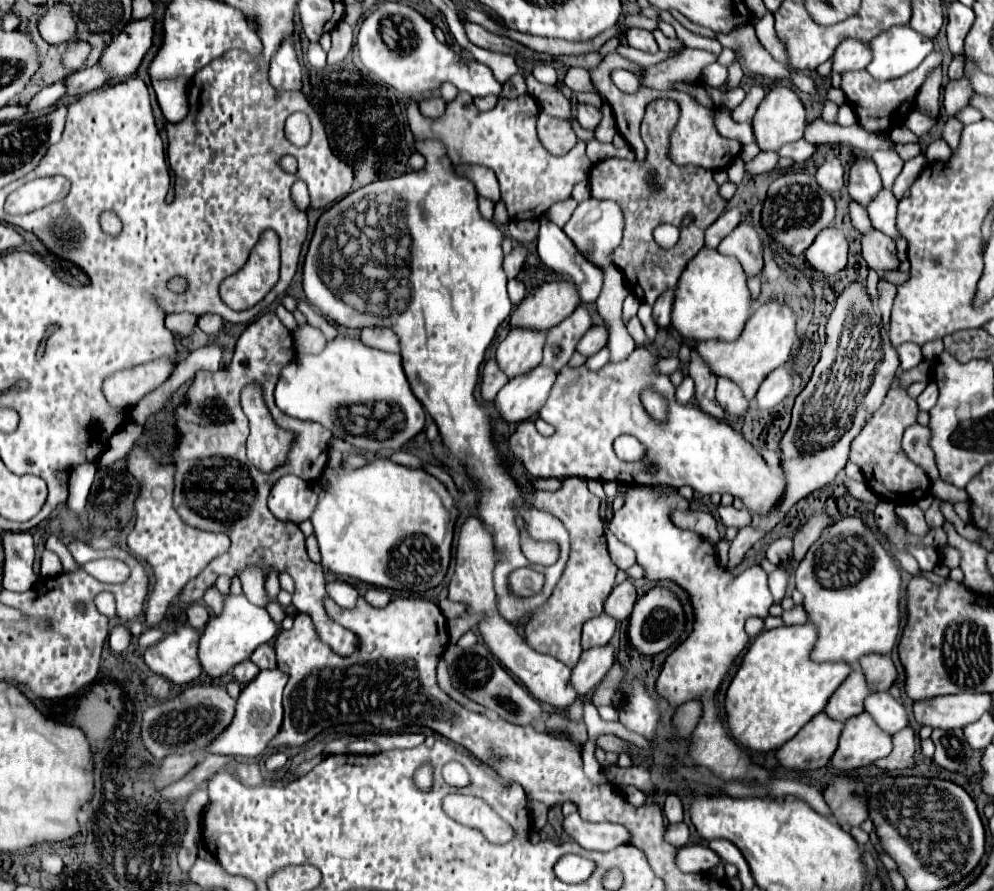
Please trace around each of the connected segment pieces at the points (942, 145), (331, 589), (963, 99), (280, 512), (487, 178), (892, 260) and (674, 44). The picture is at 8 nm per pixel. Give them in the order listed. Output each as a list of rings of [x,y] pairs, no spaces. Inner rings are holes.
[[[937,139],[928,145],[924,156],[926,156],[930,162],[936,162],[936,160],[946,160],[950,154],[952,154],[950,146],[948,146],[943,139]]]
[[[332,580],[326,584],[328,586],[328,596],[342,608],[354,608],[356,606],[356,598],[358,598],[358,590],[346,584],[346,582],[340,582],[340,580]]]
[[[968,78],[950,80],[946,86],[946,94],[944,94],[944,108],[946,108],[948,116],[956,116],[958,110],[968,106],[974,94],[976,93],[970,86]]]
[[[282,476],[270,492],[268,508],[278,520],[292,520],[294,524],[310,518],[316,506],[318,494],[306,488],[306,482],[298,476]]]
[[[466,166],[466,170],[468,172],[464,172],[464,174],[466,174],[466,178],[474,180],[478,194],[496,204],[500,200],[500,188],[498,188],[498,180],[496,180],[494,172],[484,166]]]
[[[880,230],[862,234],[862,258],[878,274],[882,274],[884,268],[898,268],[894,240]]]
[[[654,30],[654,38],[662,52],[682,52],[686,48],[678,38],[666,38],[660,30]]]

